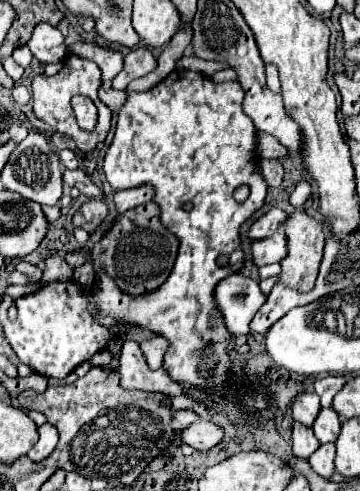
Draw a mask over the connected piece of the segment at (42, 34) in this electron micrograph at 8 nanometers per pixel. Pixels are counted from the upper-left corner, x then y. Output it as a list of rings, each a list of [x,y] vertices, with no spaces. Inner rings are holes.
[[[39,24],[33,30],[33,36],[29,40],[29,48],[37,60],[43,64],[61,62],[67,54],[67,46],[63,40],[63,34],[51,26],[51,24]]]

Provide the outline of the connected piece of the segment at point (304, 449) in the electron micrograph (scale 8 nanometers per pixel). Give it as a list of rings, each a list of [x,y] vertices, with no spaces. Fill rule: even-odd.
[[[293,424],[293,438],[291,438],[291,444],[293,444],[293,454],[299,456],[299,458],[309,458],[321,444],[319,440],[315,438],[313,430],[309,426],[303,426],[303,424]]]

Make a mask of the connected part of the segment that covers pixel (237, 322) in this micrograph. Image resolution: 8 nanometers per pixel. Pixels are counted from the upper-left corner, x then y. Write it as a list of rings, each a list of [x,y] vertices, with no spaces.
[[[231,274],[215,286],[213,300],[227,330],[239,336],[249,334],[251,316],[263,306],[265,296],[259,290],[259,282],[241,274]]]

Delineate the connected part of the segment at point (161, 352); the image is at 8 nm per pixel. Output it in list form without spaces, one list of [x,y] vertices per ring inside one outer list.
[[[155,338],[155,340],[145,340],[139,344],[143,354],[145,354],[145,360],[149,364],[149,368],[161,368],[163,366],[163,358],[165,358],[165,352],[169,348],[169,340],[165,338]]]

